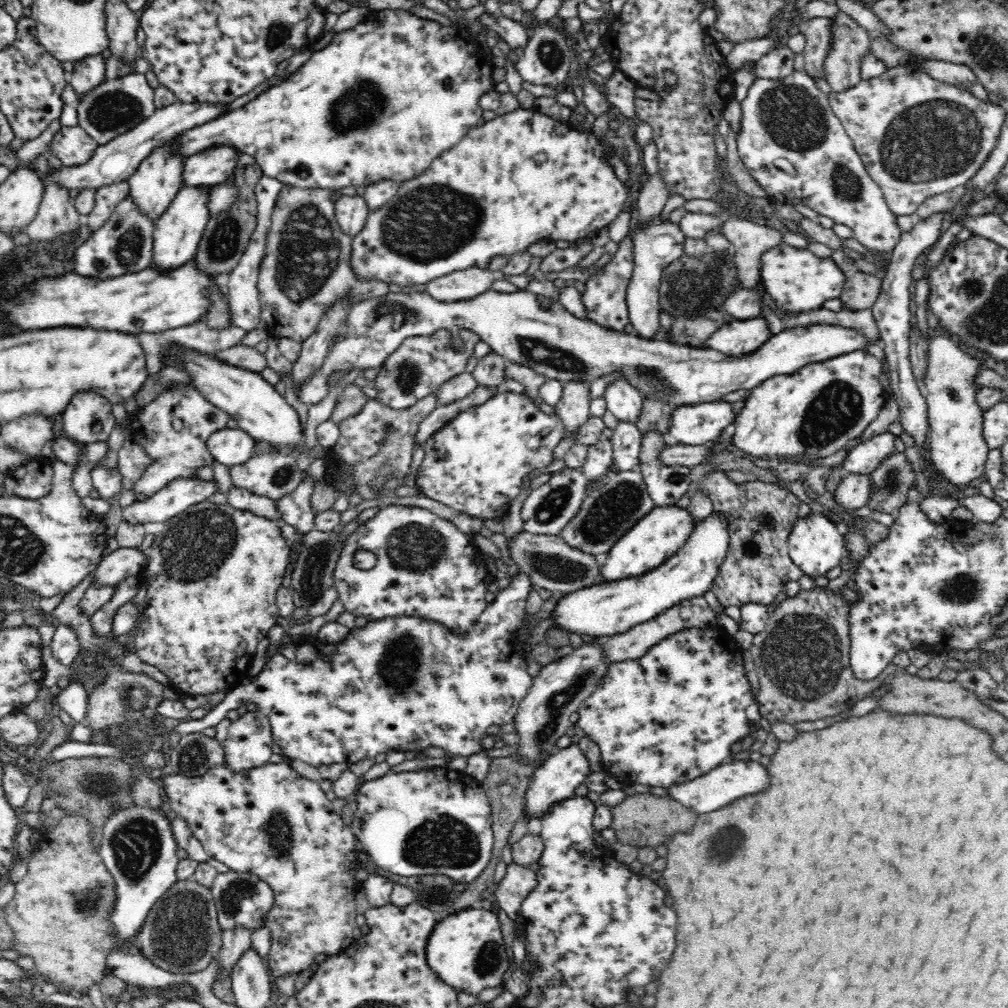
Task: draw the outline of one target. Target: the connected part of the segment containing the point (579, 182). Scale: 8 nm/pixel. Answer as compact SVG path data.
M519 108L507 114L499 115L490 122L485 121L476 127L472 127L464 135L464 138L456 143L456 146L435 158L423 173L401 183L397 194L390 199L390 202L382 206L380 210L371 212L362 231L352 237L351 268L359 282L382 282L388 286L394 283L402 288L426 285L436 278L447 276L452 272L468 270L468 268L486 270L489 268L490 261L495 257L505 256L508 258L526 251L532 244L543 239L552 242L558 240L576 242L580 239L592 238L600 228L610 225L619 216L626 203L626 196L628 196L628 183L616 177L612 167L604 161L602 145L598 143L598 139L594 137L592 132L580 132L571 123L554 120L554 118L534 109Z

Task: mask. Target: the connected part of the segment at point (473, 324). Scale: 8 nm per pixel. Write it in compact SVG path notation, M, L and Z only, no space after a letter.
M488 290L473 299L460 302L438 302L427 293L412 292L408 294L386 294L364 302L356 303L350 308L345 325L333 340L333 344L317 373L299 390L299 399L304 404L318 404L328 394L328 376L336 370L370 370L382 366L406 338L431 336L436 330L447 328L451 334L451 346L456 352L464 352L466 345L460 336L460 328L468 328L480 336L480 339L492 348L492 351L502 356L506 361L526 366L547 379L565 382L576 381L590 384L597 378L615 374L614 380L626 381L638 389L644 399L656 399L676 410L682 405L697 405L704 402L719 400L725 394L735 390L748 392L762 384L768 378L776 375L794 374L800 367L812 362L826 362L842 354L856 350L865 350L870 344L864 335L854 329L833 324L808 324L783 328L764 342L761 348L748 356L733 358L710 348L690 348L660 339L646 339L624 330L610 330L597 322L578 319L558 301L552 301L550 296L542 296L528 290L500 293Z

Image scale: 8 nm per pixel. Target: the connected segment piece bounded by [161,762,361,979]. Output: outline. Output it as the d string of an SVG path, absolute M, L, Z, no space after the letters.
M268 763L260 768L248 770L248 772L232 773L226 765L216 766L208 770L202 776L186 777L164 772L162 774L165 792L167 793L170 808L176 813L176 817L184 820L188 824L189 830L194 838L202 843L202 848L206 854L222 864L226 864L230 871L238 873L250 873L258 875L260 880L267 882L272 891L274 891L275 902L269 913L265 916L265 926L270 933L270 950L266 957L266 964L269 973L274 978L283 976L297 976L298 974L308 972L311 965L315 963L315 958L319 954L336 955L340 953L345 945L352 940L352 931L356 925L356 905L354 897L356 890L361 888L361 883L356 882L354 874L359 868L356 850L356 838L348 824L332 809L332 801L326 797L325 791L320 787L320 783L312 781L312 778L306 778L300 775L288 763L271 764Z

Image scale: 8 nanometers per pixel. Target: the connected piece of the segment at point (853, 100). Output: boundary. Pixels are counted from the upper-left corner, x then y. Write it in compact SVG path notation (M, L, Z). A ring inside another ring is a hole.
M913 60L912 64L892 66L889 69L887 68L876 78L861 80L856 86L849 88L848 90L840 92L831 91L827 95L829 96L829 103L832 110L841 120L848 136L852 139L856 152L860 155L862 162L864 162L866 172L872 177L872 180L880 187L880 189L882 189L882 194L884 195L884 199L886 199L887 206L896 217L913 216L913 213L917 208L928 201L928 198L952 191L956 187L966 184L978 168L986 162L988 154L992 152L992 148L994 148L994 144L996 144L996 140L998 140L998 134L1000 134L1000 128L1006 116L1006 111L1004 111L1000 105L985 103L983 100L976 98L970 93L966 87L956 87L956 85L944 82L938 83L930 78L930 76L925 76L922 68L918 68Z

